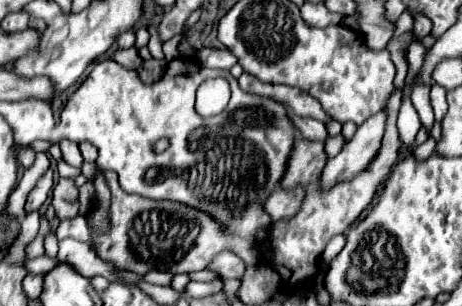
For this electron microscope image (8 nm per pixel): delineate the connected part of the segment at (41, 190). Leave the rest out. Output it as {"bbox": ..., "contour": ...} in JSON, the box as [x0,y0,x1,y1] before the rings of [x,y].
{"bbox":[25,169,53,213],"contour":[[[49,169],[49,171],[41,177],[41,181],[33,187],[33,191],[29,193],[27,203],[25,203],[25,213],[29,213],[29,211],[39,211],[39,207],[45,203],[47,195],[49,195],[49,191],[51,191],[51,187],[53,187],[53,171]]]}

